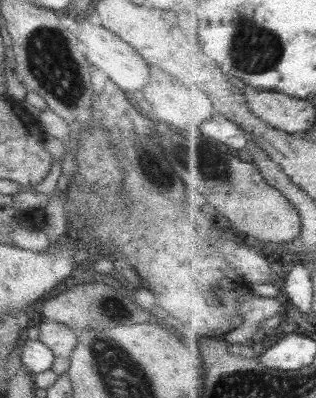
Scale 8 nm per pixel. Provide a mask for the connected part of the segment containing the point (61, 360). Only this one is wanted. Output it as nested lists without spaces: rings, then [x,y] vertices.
[[[42,321],[38,327],[38,340],[53,352],[51,369],[57,374],[68,370],[72,349],[77,343],[76,332],[53,321]]]

